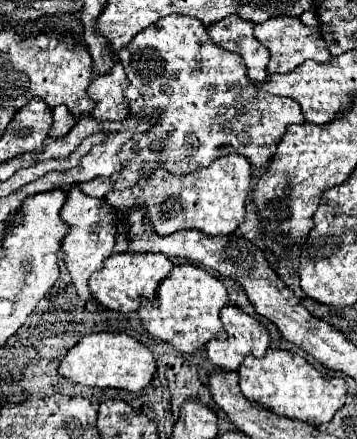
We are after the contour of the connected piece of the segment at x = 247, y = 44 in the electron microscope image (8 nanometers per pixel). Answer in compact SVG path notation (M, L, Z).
M226 17L226 21L218 21L212 25L212 41L232 53L242 55L250 81L264 83L268 79L266 65L270 59L268 49L256 41L254 37L254 23L240 21L240 17Z

